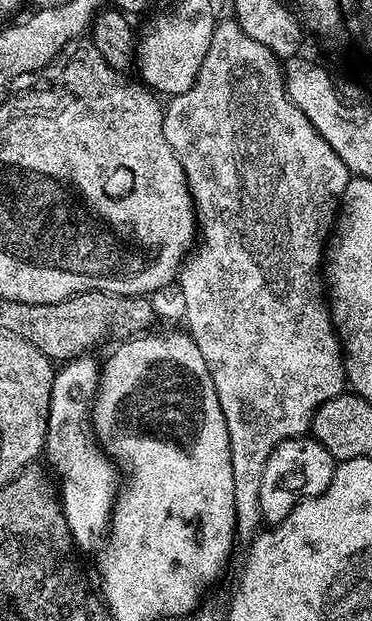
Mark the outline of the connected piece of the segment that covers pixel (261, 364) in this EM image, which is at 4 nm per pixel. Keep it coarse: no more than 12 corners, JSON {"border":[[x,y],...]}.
{"border":[[221,19],[164,108],[186,331],[236,534],[346,388],[322,265],[350,179]]}

